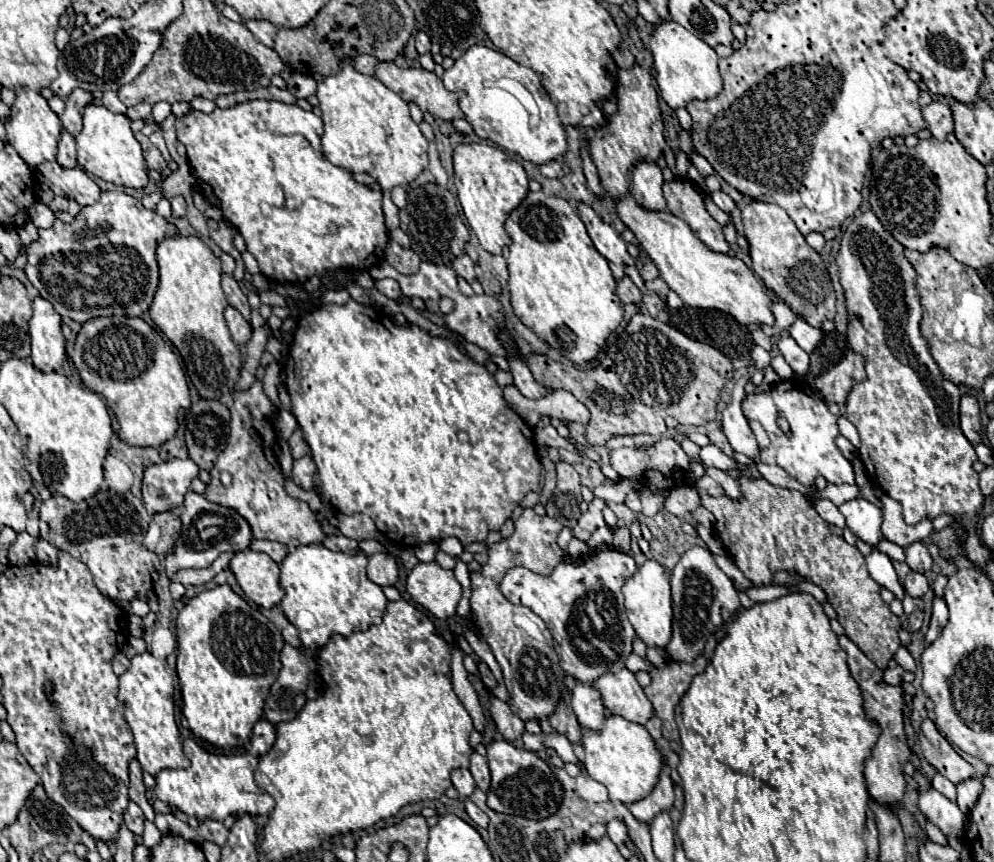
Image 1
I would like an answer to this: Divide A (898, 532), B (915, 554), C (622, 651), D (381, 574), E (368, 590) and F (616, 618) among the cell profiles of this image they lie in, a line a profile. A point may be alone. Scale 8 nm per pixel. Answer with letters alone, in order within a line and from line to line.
A
B
C F
D
E

